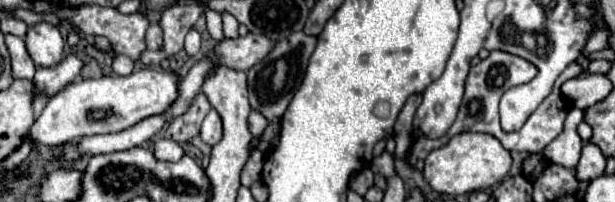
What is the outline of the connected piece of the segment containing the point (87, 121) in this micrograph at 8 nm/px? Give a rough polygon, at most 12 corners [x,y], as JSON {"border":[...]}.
{"border":[[174,74],[70,82],[48,98],[28,140],[60,146],[162,114]]}

